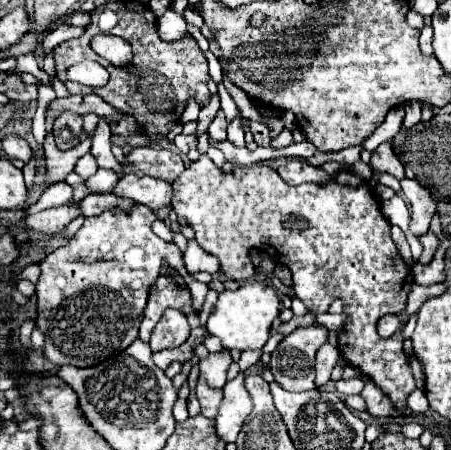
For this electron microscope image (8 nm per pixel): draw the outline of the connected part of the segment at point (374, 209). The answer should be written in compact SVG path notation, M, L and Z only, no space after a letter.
M202 154L196 162L188 164L180 174L180 180L172 182L174 196L170 208L178 218L188 220L194 230L194 238L200 248L210 252L220 260L220 272L230 280L246 280L255 274L254 265L249 258L248 248L260 248L274 256L274 262L282 262L292 270L294 294L304 302L310 312L326 313L334 298L342 298L346 324L340 330L340 352L346 362L358 366L394 404L396 410L406 412L406 398L416 388L406 354L402 350L404 338L394 334L382 338L376 332L376 322L380 316L396 314L406 306L406 296L412 288L412 272L402 262L396 244L390 238L390 222L384 218L378 196L368 180L362 180L352 170L336 172L326 184L286 184L276 170L268 166L236 166L232 172L222 172L216 164Z

